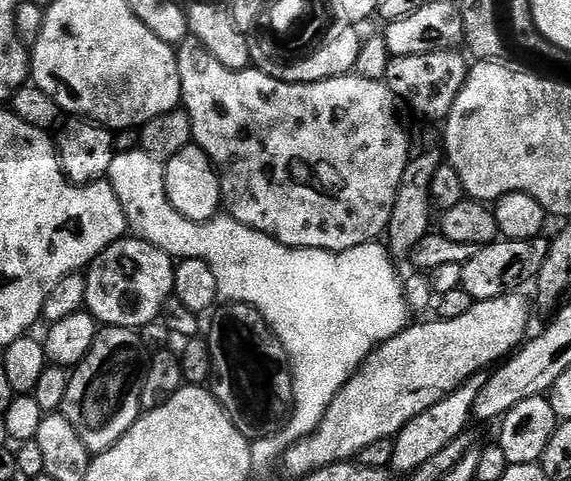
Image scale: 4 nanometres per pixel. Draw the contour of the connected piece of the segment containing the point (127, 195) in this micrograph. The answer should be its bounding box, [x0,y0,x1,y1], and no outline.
[108,150,408,462]

